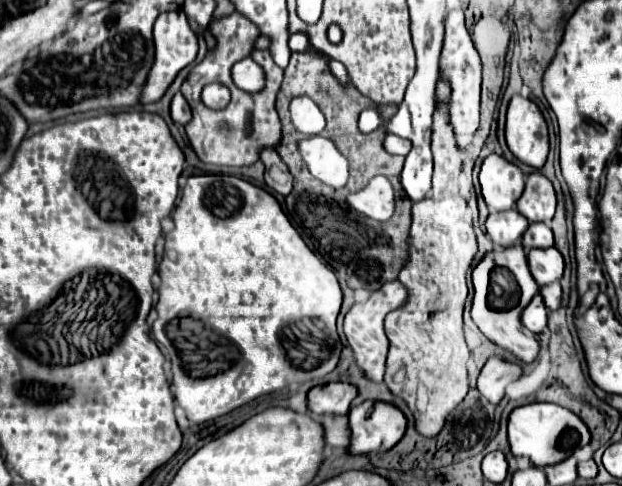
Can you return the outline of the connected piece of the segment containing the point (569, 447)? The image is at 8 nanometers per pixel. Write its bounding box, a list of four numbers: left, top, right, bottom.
[508,404,590,466]

